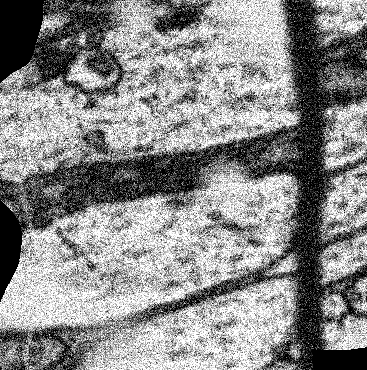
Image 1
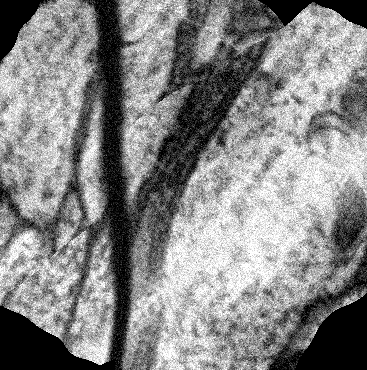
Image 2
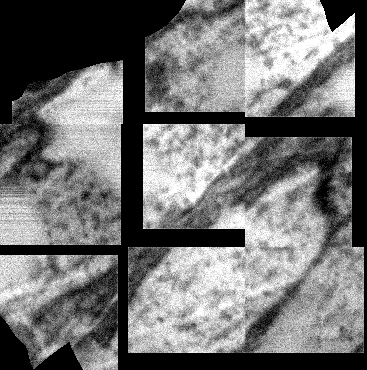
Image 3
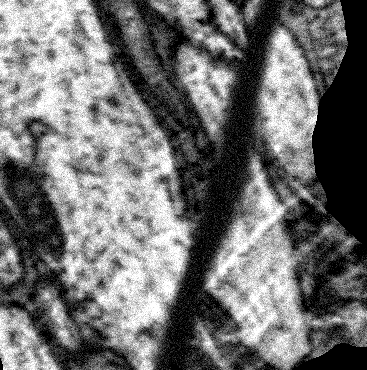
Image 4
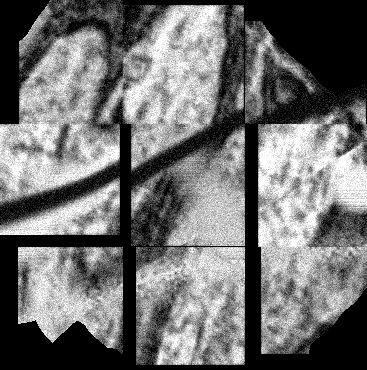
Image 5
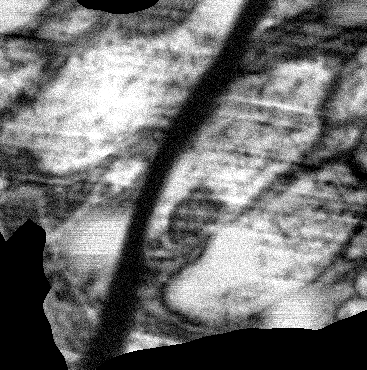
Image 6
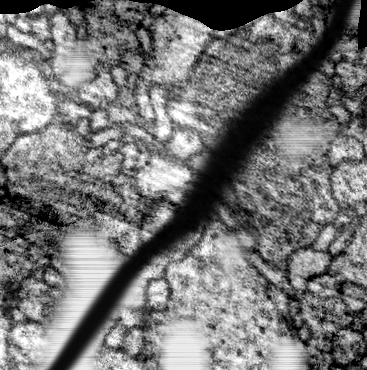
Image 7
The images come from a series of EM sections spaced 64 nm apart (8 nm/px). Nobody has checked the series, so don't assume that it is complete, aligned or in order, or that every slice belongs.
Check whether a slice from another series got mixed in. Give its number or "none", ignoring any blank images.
7

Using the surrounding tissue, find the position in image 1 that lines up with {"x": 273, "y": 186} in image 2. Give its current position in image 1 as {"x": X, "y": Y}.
{"x": 173, "y": 81}

